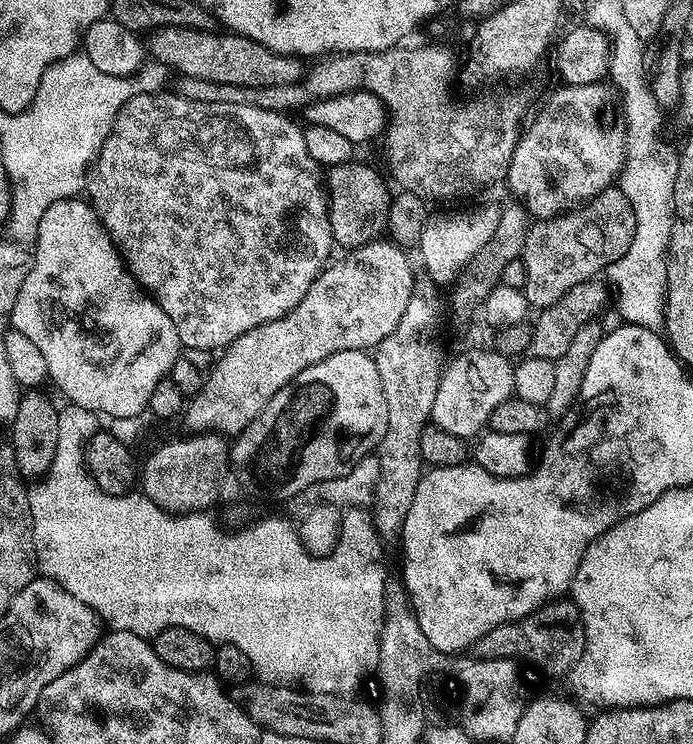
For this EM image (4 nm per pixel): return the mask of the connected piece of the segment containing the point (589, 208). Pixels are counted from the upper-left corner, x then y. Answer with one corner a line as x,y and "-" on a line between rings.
600,196
591,202
573,208
562,216
533,223
524,239
522,259
526,270
526,282
522,289
529,309
539,310
554,306
562,294
574,290
587,280
597,279
609,264
626,253
627,247
620,244
628,224
628,216
620,216
616,208
600,204

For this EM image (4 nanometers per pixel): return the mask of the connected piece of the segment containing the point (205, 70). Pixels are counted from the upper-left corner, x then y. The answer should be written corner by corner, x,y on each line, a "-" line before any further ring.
160,28
151,33
150,52
160,59
161,65
180,72
181,77
190,79
202,79
204,82
225,83
227,86
240,87
274,87
290,86
300,83
306,75
305,61
299,56
287,56
281,52
270,50
258,42
254,42
245,36
235,34
223,34
221,31
202,32
200,30
186,30
185,28

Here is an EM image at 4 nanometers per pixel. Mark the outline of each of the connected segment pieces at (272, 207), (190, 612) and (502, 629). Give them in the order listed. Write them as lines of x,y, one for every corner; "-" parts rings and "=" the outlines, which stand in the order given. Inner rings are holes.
155,91
141,92
121,110
111,134
100,147
100,155
90,169
86,180
86,196
96,209
98,218
104,223
104,228
116,244
120,255
124,257
128,271
156,304
162,306
166,318
174,322
174,330
178,330
181,345
184,348
220,350
246,334
246,330
254,330
254,326
274,322
294,310
294,306
302,302
306,290
310,290
313,280
329,263
334,243
328,217
328,202
322,187
322,168
306,151
304,128
300,124
296,125
283,112
272,112
256,106
238,106
237,103
196,102
179,94
160,95
164,94
157,94
=
73,407
71,411
63,411
58,418
58,450
54,454
54,462
47,476
43,477
38,488
33,487
28,493
32,529
36,539
36,563
39,571
44,571
41,573
47,579
52,580
59,588
64,588
70,594
74,594
74,598
78,598
78,602
86,602
86,606
93,608
96,615
107,627
109,624
110,627
117,628
117,630
112,629
117,633
124,632
120,634
127,634
132,638
153,638
168,627
184,627
201,636
202,639
211,641
213,645
233,644
242,650
247,658
250,658
255,675
263,683
293,684
314,690
332,690
335,689
332,687
340,682
356,680
359,676
366,675
367,672
369,674
375,673
376,668
380,665
380,639
384,637
384,604
390,588
389,585
384,585
388,580
388,568
384,565
384,544
380,541
382,533
376,527
375,519
365,509
353,508
345,511
343,513
344,521
341,522
340,530
338,530
339,537
349,536
355,540
355,549
359,556
354,558
354,562
357,562
354,574
316,574
316,572
312,572
314,564
300,564
300,556
292,556
292,577
288,577
285,585
278,585
281,578
276,578
274,580
276,586
272,586
272,580
268,574
268,570
270,570
268,566
272,562
270,558
274,558
272,554
276,554
276,558
278,558
276,562
280,562
278,568
282,568
282,562
286,562
284,554
286,552
290,554
290,550
286,550
286,548
300,548
304,542
293,521
291,524
290,521
283,520
280,516
269,514
265,523
258,523
255,528
248,529
247,532
240,532
239,535
228,536
226,530
219,528
216,516
207,511
173,514
143,494
137,494
137,496
132,496
133,494
122,496
106,494
92,481
92,476
84,466
84,446
88,443
89,438
98,431
97,413
78,407
-
260,562
262,564
266,562
264,576
260,576
260,572
254,574
254,566
262,566
=
553,598
541,604
533,612
527,612
521,620
506,620
502,626
488,629
474,645
477,657
506,658
533,664
548,676
567,677
584,653
584,623
578,606
570,598

